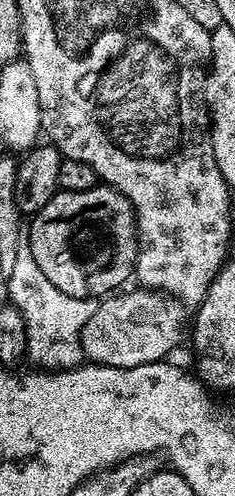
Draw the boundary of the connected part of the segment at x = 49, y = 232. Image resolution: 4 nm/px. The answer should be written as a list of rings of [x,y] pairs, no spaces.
[[[99,184],[84,192],[59,190],[29,222],[32,260],[60,292],[98,300],[132,278],[138,262],[138,223],[134,205],[113,186]]]

